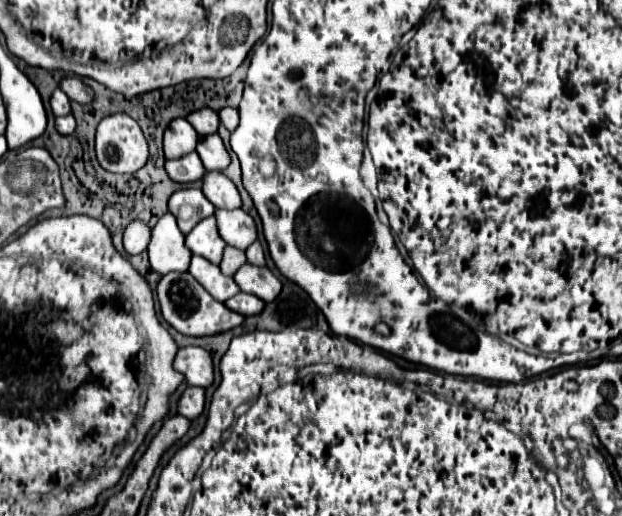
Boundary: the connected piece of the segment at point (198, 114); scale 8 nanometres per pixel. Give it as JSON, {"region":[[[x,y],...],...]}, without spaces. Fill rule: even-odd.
{"region":[[[203,107],[199,111],[193,111],[187,115],[187,121],[195,127],[195,131],[199,135],[211,135],[211,133],[217,133],[217,127],[219,127],[219,115],[217,111],[209,109],[209,107]]]}

